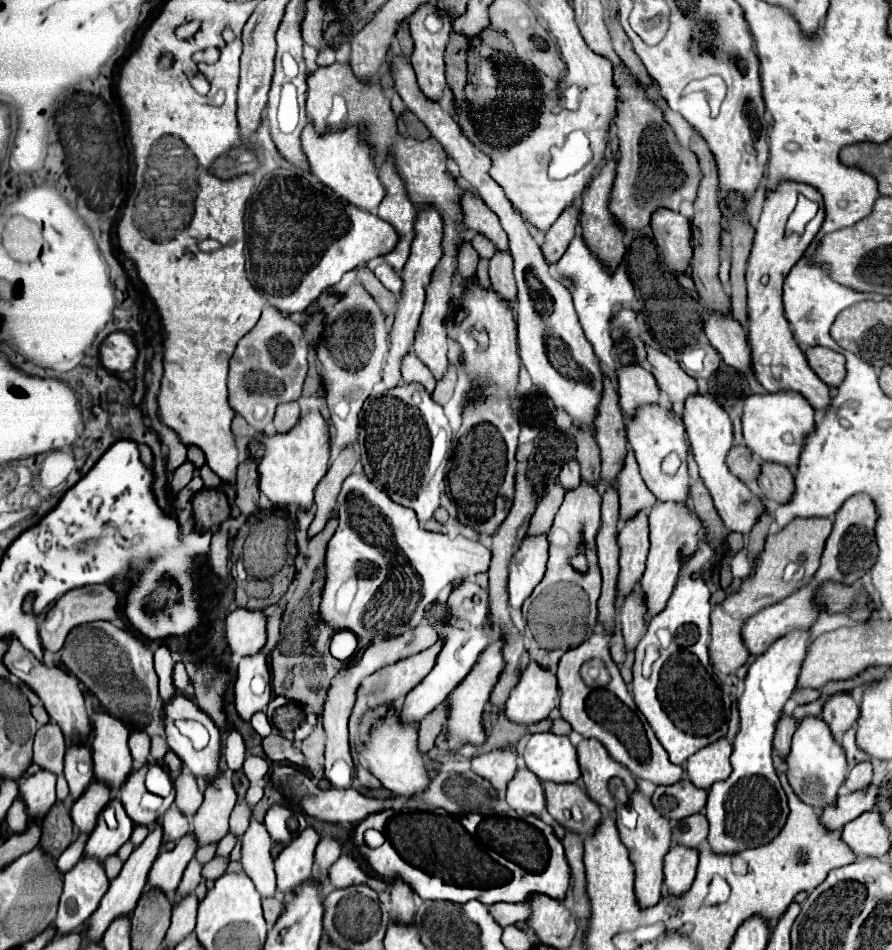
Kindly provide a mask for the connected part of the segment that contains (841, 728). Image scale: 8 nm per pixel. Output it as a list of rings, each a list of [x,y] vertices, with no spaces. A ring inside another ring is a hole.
[[[836,693],[824,701],[822,717],[830,725],[832,735],[840,739],[840,735],[856,723],[858,705],[850,693]]]

